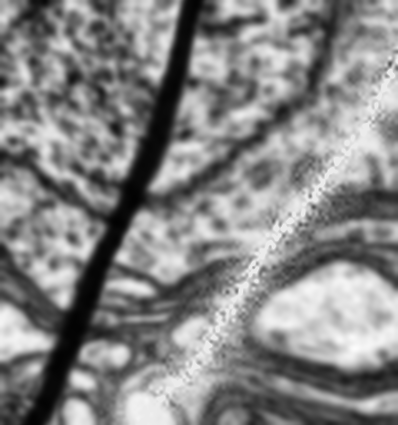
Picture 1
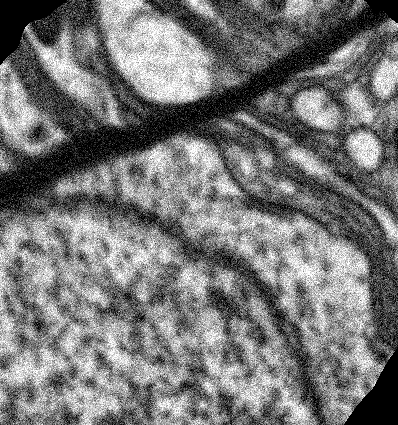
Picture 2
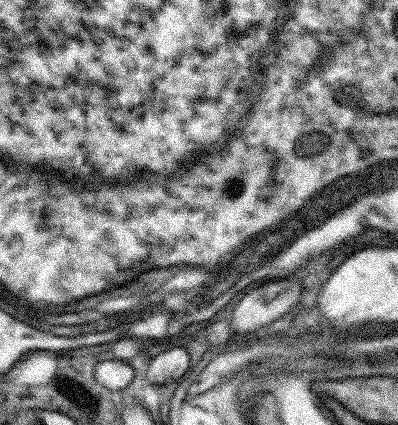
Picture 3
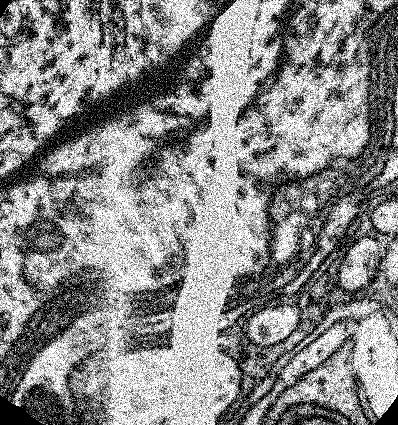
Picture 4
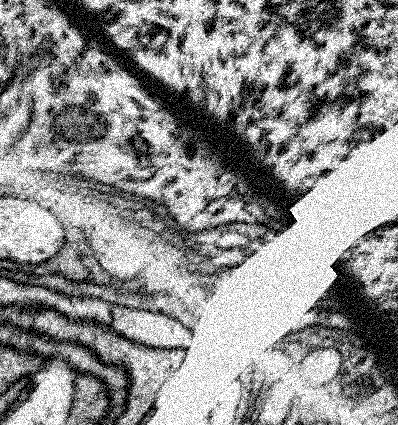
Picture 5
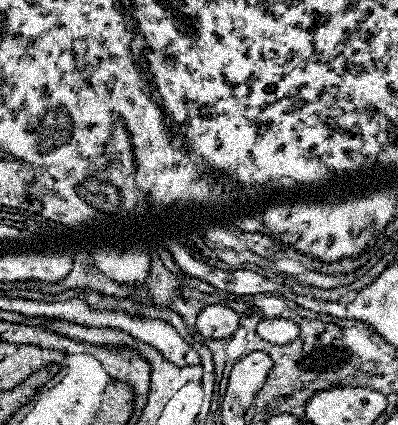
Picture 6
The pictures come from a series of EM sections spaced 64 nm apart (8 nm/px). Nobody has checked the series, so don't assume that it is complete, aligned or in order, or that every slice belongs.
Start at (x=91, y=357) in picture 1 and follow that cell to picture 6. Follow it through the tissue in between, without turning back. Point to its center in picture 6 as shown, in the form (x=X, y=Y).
(x=219, y=323)

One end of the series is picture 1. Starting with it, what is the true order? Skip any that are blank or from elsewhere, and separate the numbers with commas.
1, 4, 2, 5, 3, 6

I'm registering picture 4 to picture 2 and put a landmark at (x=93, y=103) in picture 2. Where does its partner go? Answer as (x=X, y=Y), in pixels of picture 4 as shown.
(x=68, y=333)

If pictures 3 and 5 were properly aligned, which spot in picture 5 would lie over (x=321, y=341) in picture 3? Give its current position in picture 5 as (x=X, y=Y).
(x=50, y=277)

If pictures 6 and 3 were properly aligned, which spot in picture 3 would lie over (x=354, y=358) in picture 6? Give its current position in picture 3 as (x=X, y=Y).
(x=47, y=384)

